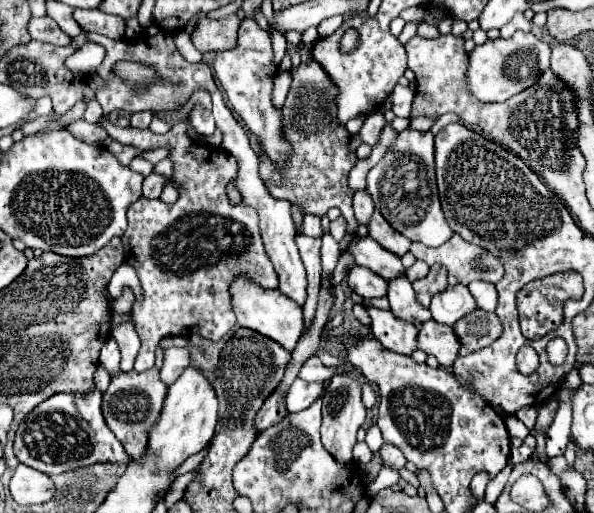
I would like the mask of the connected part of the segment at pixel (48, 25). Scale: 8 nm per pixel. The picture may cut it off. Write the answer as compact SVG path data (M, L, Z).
M49 16L43 18L31 18L29 20L29 34L35 40L47 42L47 44L57 44L57 46L67 46L71 42L71 38L59 28L59 24L55 20L51 20Z

